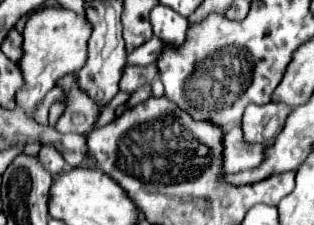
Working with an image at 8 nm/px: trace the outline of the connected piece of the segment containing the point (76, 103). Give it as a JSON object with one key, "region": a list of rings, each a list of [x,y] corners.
{"region":[[[75,75],[63,77],[57,83],[63,89],[67,89],[67,93],[69,93],[69,101],[67,101],[69,107],[59,117],[59,121],[55,123],[55,129],[61,131],[61,133],[87,135],[93,129],[93,123],[95,123],[101,107],[93,105],[93,101],[89,101],[89,97],[85,97],[85,93],[81,93],[81,89],[77,89],[77,77]]]}

